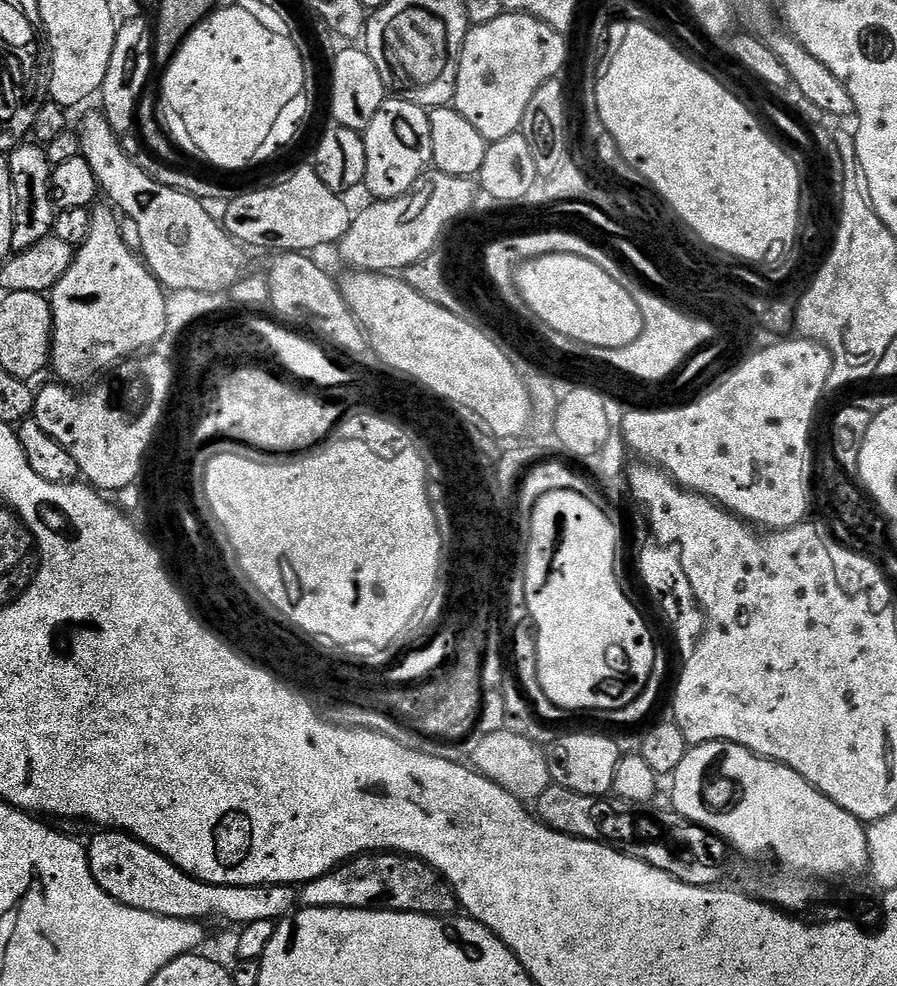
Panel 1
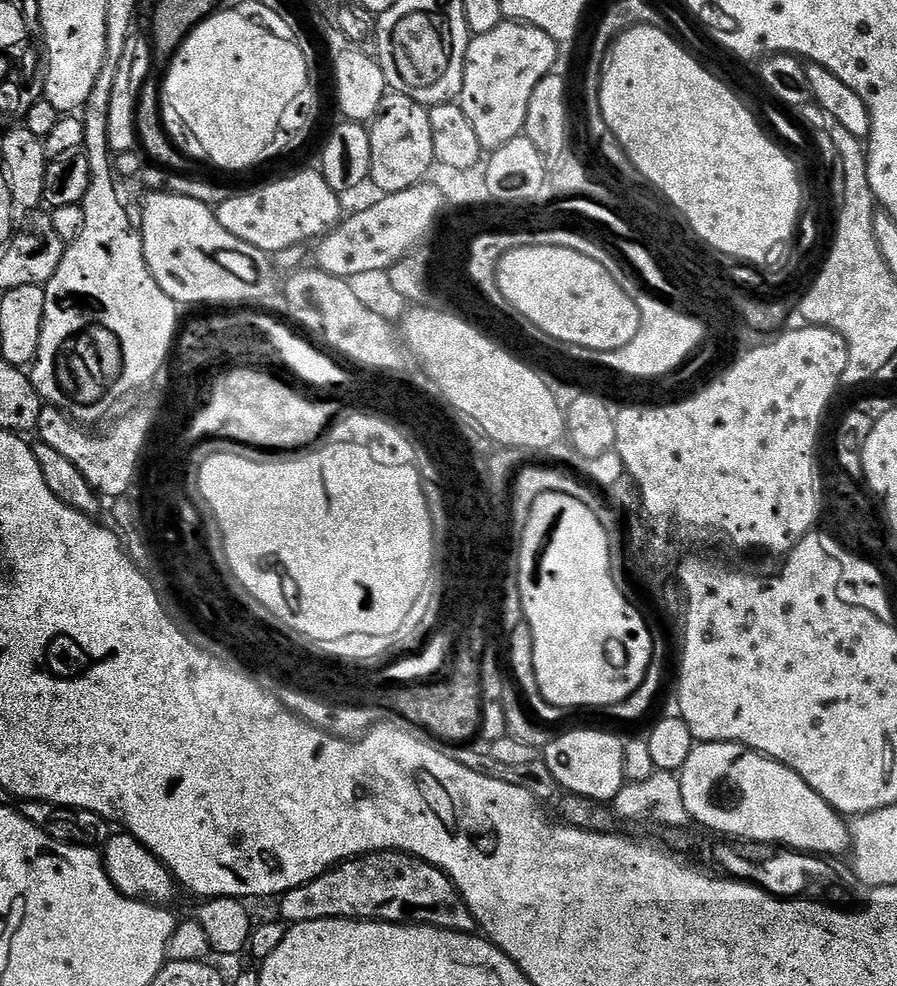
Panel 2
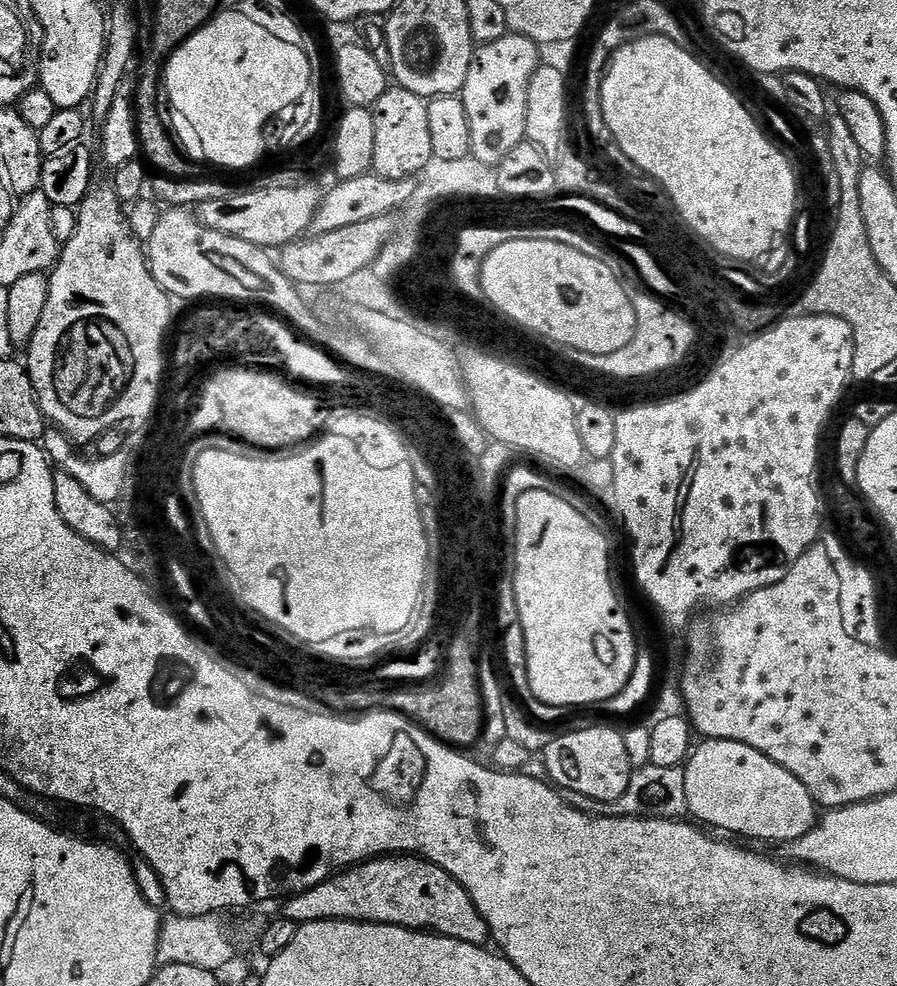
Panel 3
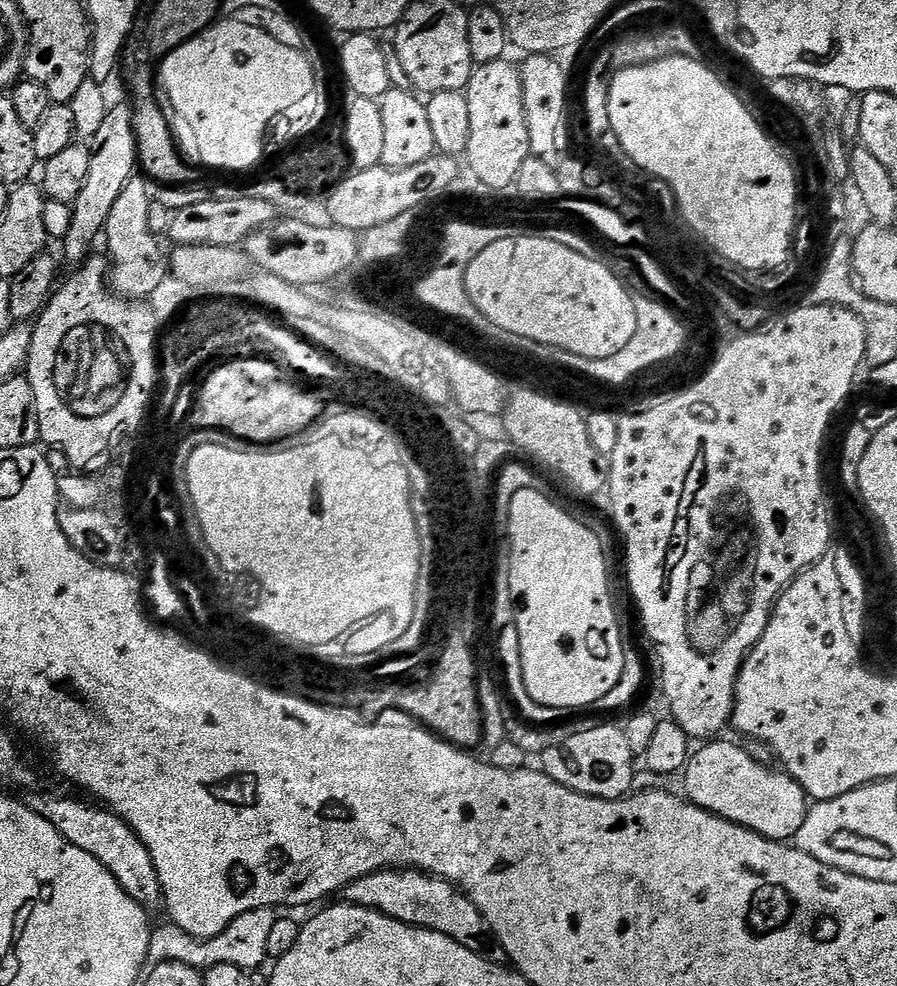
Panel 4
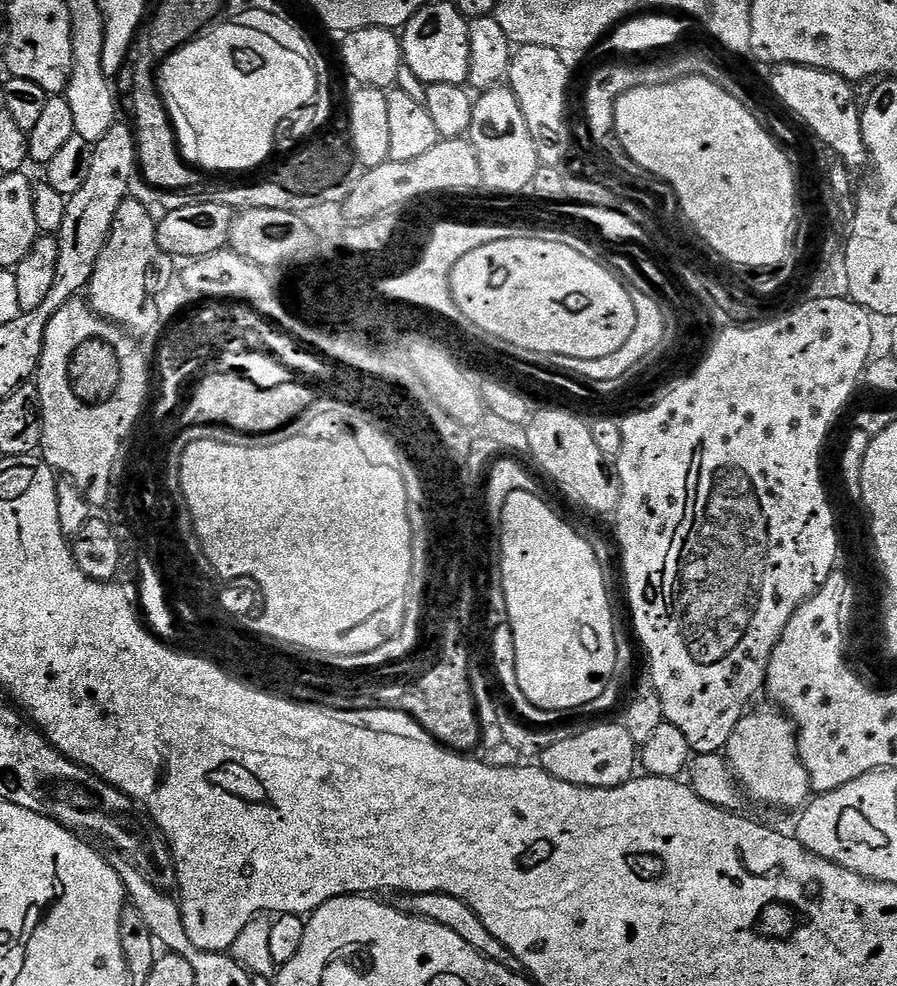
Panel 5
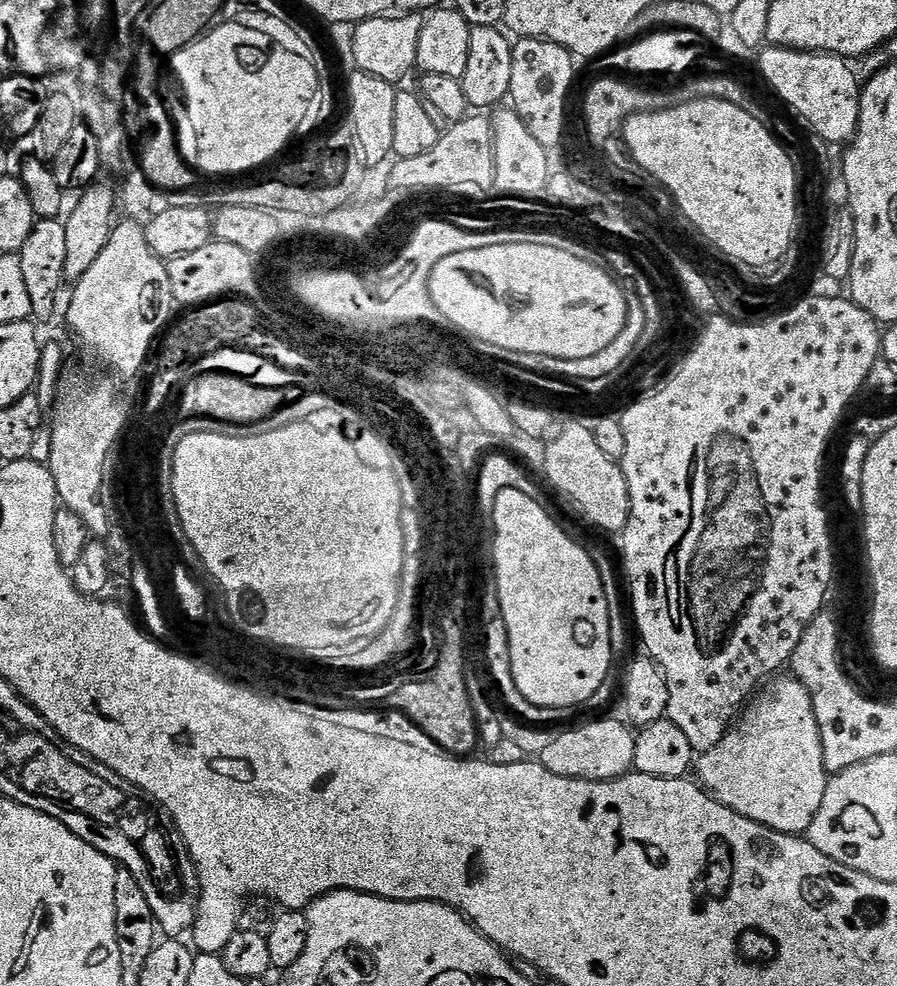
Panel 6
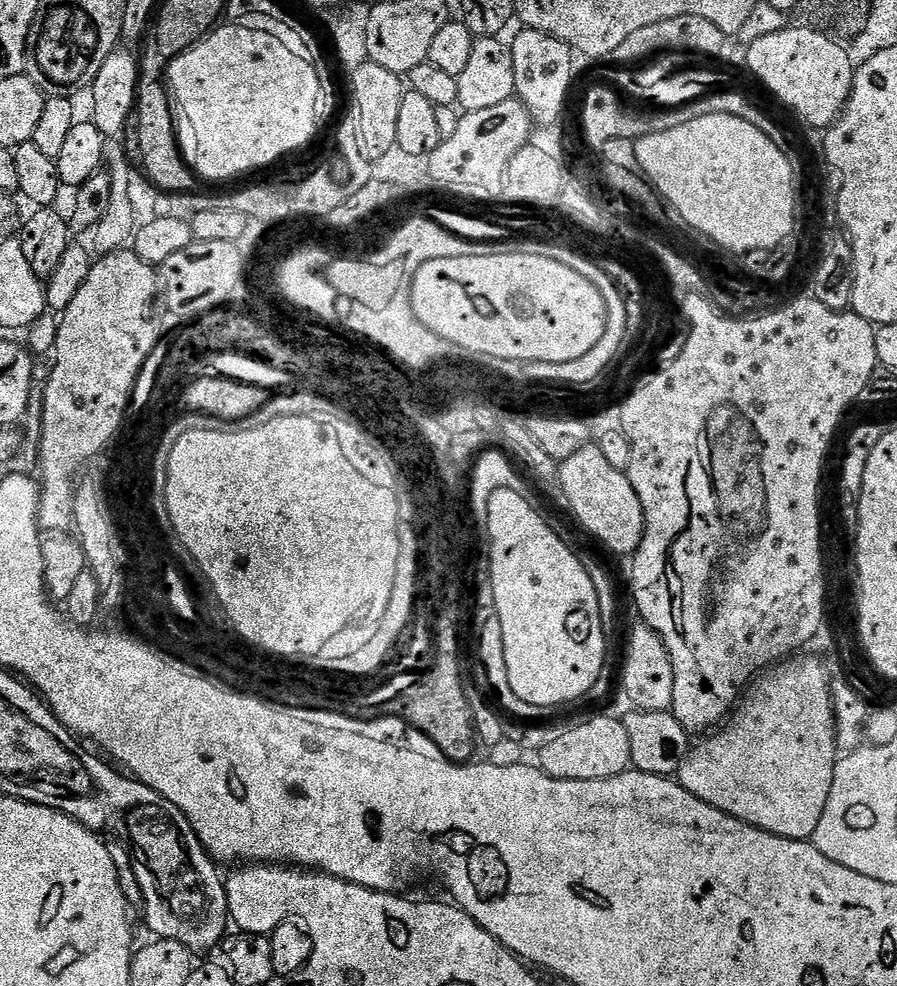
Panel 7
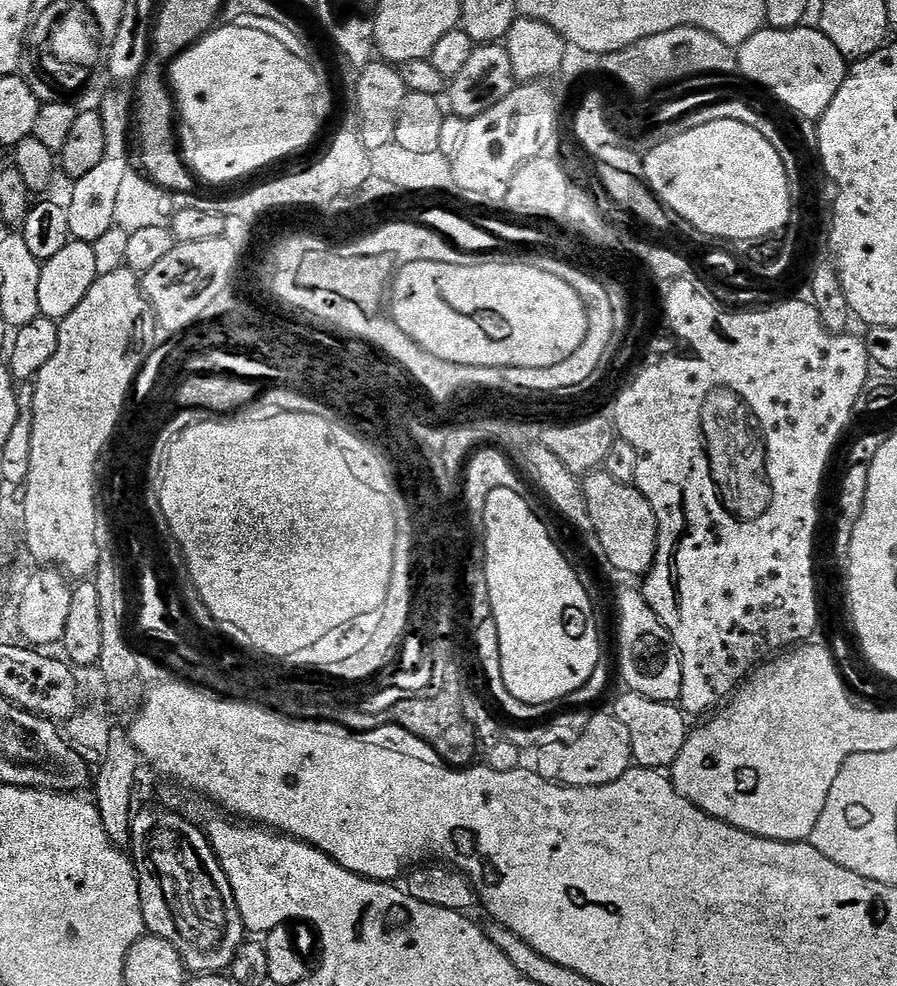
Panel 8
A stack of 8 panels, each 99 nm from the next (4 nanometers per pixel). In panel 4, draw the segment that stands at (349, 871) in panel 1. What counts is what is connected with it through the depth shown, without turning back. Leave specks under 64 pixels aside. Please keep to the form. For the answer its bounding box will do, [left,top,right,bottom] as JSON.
[342,868,509,965]

